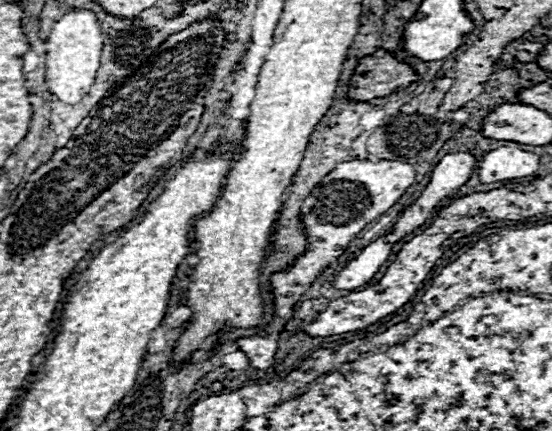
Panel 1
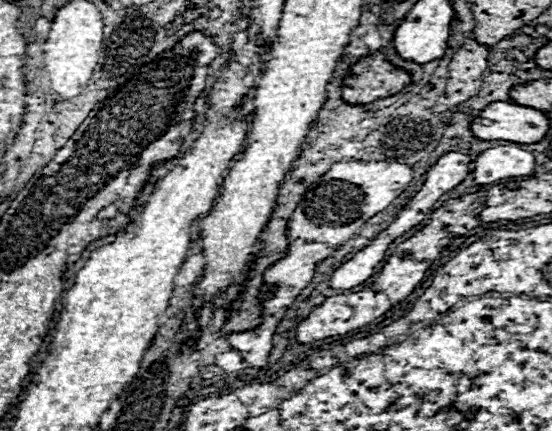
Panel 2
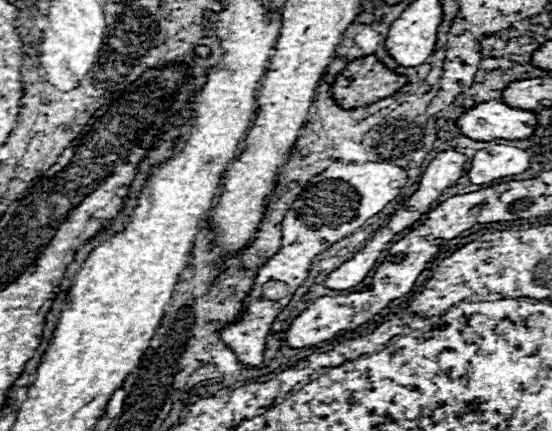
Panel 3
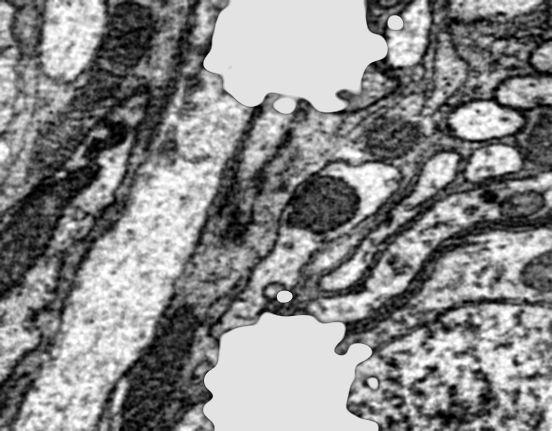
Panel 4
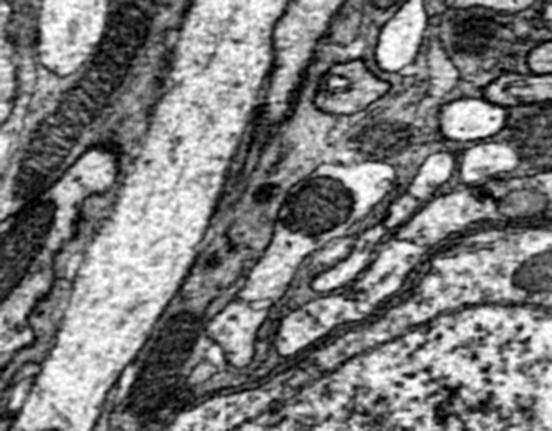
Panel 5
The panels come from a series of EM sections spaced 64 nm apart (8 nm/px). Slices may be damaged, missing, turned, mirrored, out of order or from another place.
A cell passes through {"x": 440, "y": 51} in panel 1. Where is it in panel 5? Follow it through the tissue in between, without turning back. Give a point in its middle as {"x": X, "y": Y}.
{"x": 398, "y": 44}

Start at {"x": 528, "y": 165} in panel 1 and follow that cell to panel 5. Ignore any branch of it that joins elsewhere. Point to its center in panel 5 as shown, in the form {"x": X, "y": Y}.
{"x": 484, "y": 160}

